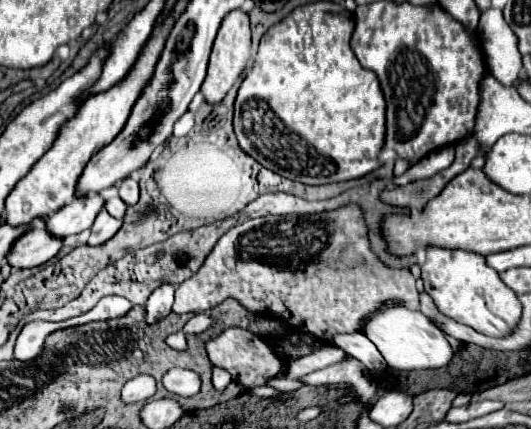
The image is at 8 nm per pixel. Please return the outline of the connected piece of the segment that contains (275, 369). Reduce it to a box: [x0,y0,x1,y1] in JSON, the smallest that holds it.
[205,328,285,390]

